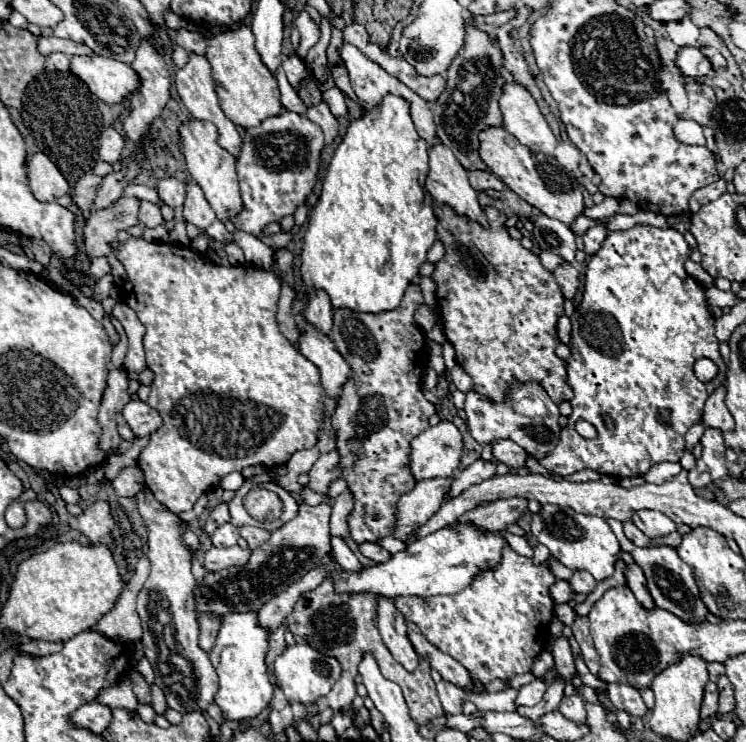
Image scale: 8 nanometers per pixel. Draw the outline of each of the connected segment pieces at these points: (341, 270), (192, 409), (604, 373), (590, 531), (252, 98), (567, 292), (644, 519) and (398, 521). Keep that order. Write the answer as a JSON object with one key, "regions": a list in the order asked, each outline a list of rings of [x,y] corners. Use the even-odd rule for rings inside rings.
{"regions":[[[[385,95],[379,107],[365,111],[361,119],[349,125],[327,167],[321,197],[309,215],[299,269],[303,279],[299,293],[303,293],[305,299],[293,299],[293,317],[299,317],[305,311],[307,301],[317,291],[329,295],[333,309],[351,309],[357,313],[391,311],[401,303],[407,285],[425,263],[425,255],[437,239],[433,199],[423,187],[427,173],[427,143],[417,135],[409,117],[409,105],[403,99]]],[[[129,237],[119,253],[117,259],[123,263],[125,271],[127,271],[127,279],[125,283],[119,287],[119,293],[123,293],[123,301],[137,313],[139,321],[145,325],[145,337],[143,337],[143,345],[145,345],[145,355],[147,355],[147,367],[153,371],[155,379],[151,383],[151,393],[147,397],[147,403],[159,411],[159,415],[163,417],[163,425],[149,437],[145,449],[141,451],[137,465],[143,471],[143,485],[155,495],[155,499],[165,505],[169,511],[173,513],[183,513],[183,511],[191,511],[195,501],[209,489],[215,489],[217,483],[221,481],[223,475],[233,473],[233,471],[241,471],[249,465],[263,465],[263,467],[277,467],[277,465],[285,465],[289,461],[289,457],[299,451],[299,449],[309,449],[317,443],[317,431],[319,431],[319,417],[321,417],[321,397],[323,397],[323,389],[319,383],[319,371],[317,367],[307,361],[279,331],[277,321],[275,321],[275,313],[277,313],[277,301],[279,301],[279,291],[281,291],[281,281],[273,271],[265,271],[265,269],[255,269],[251,265],[215,265],[211,263],[205,255],[201,255],[199,251],[193,251],[191,247],[183,247],[183,245],[171,245],[171,243],[147,243],[139,237]]],[[[635,225],[627,231],[617,231],[617,233],[609,233],[601,245],[601,249],[591,257],[591,261],[587,263],[587,273],[585,273],[585,283],[583,283],[583,295],[581,295],[581,301],[575,309],[575,313],[571,315],[571,343],[569,343],[569,349],[571,349],[571,357],[565,361],[565,369],[567,369],[567,385],[573,389],[573,399],[571,399],[571,407],[573,407],[573,413],[569,415],[569,421],[567,425],[561,429],[561,435],[559,435],[559,445],[545,453],[543,457],[533,457],[529,455],[531,459],[535,459],[537,463],[541,463],[547,471],[551,473],[557,473],[557,475],[573,475],[577,471],[583,471],[583,469],[593,469],[601,475],[611,475],[611,477],[617,477],[617,479],[623,479],[623,477],[637,477],[637,475],[645,475],[653,465],[657,463],[663,463],[663,461],[679,461],[685,447],[683,447],[683,439],[685,439],[685,433],[701,423],[701,417],[703,417],[703,405],[705,401],[709,399],[709,395],[721,387],[725,383],[725,375],[727,375],[727,365],[719,353],[719,341],[715,337],[715,317],[709,313],[707,309],[707,299],[705,299],[705,293],[703,293],[703,287],[697,285],[697,281],[693,277],[689,277],[683,269],[683,263],[685,259],[689,259],[689,245],[685,243],[683,235],[673,231],[673,229],[657,229],[657,227],[649,227],[649,225]],[[699,357],[709,357],[713,359],[717,365],[719,365],[719,375],[717,379],[709,381],[709,383],[701,383],[695,375],[693,375],[693,363],[699,359]],[[659,409],[669,409],[671,411],[671,427],[665,429],[661,427],[661,423],[657,421],[657,411]],[[603,415],[609,415],[613,421],[615,421],[615,427],[607,427],[605,421],[603,421]],[[579,419],[585,419],[589,421],[595,429],[597,429],[597,437],[595,439],[585,439],[581,437],[577,431],[575,431],[575,423]]],[[[543,505],[539,513],[531,515],[531,533],[551,551],[551,557],[555,557],[559,563],[569,569],[585,569],[597,581],[613,575],[617,555],[621,553],[619,541],[603,517],[579,515],[571,507]]],[[[241,25],[237,29],[223,31],[219,35],[213,35],[207,39],[207,53],[205,53],[209,65],[213,67],[213,79],[217,85],[219,103],[223,107],[223,113],[239,127],[255,127],[263,119],[277,115],[281,109],[279,101],[279,89],[275,77],[263,67],[259,53],[255,51],[255,37],[253,31],[247,25]]],[[[561,263],[555,271],[553,271],[563,295],[567,299],[573,299],[575,293],[577,293],[577,287],[579,287],[579,271],[571,265],[571,263]]],[[[635,511],[631,519],[651,539],[665,537],[677,529],[677,525],[659,511]]],[[[427,479],[423,483],[415,483],[409,493],[401,495],[401,499],[397,501],[393,527],[395,539],[409,543],[415,531],[439,511],[443,503],[443,491],[447,491],[447,483],[451,483],[451,479]]]]}

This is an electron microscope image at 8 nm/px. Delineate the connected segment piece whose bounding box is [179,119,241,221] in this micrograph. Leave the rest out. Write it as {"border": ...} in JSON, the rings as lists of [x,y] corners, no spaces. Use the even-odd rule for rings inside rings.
{"border":[[[189,119],[183,125],[179,125],[179,141],[181,141],[181,151],[187,161],[187,169],[195,183],[203,189],[207,201],[219,215],[219,219],[229,219],[241,209],[239,203],[239,183],[237,183],[237,171],[235,171],[235,157],[219,145],[219,131],[213,123],[209,121],[199,121],[199,119]]]}

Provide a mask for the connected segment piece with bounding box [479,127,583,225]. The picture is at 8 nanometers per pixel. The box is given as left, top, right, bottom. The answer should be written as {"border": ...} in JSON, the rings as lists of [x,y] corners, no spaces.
{"border":[[[487,127],[479,133],[479,157],[483,163],[521,199],[537,207],[547,217],[559,219],[565,225],[571,225],[577,215],[583,211],[581,185],[575,183],[575,177],[569,175],[553,155],[533,153],[529,147],[521,145],[519,139],[507,133],[503,127]]]}

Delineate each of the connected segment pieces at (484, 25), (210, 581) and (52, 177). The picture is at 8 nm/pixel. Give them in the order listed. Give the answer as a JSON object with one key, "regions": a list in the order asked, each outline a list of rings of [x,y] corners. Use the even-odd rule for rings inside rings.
{"regions":[[[[509,9],[509,11],[503,11],[503,13],[493,13],[493,15],[487,15],[487,17],[473,17],[473,27],[479,29],[479,31],[495,31],[497,27],[501,27],[503,23],[507,23],[511,17],[515,17],[515,9]]],[[[321,503],[317,507],[301,505],[299,515],[273,531],[267,543],[253,549],[245,565],[209,573],[203,581],[199,581],[195,589],[197,613],[207,613],[219,619],[229,613],[257,613],[271,597],[283,593],[287,587],[297,583],[305,573],[321,565],[325,555],[331,553],[329,517],[331,507],[327,503]]],[[[35,153],[27,161],[27,177],[29,177],[31,193],[41,203],[55,201],[55,199],[63,197],[69,191],[69,183],[61,175],[61,171],[43,153]]]]}

